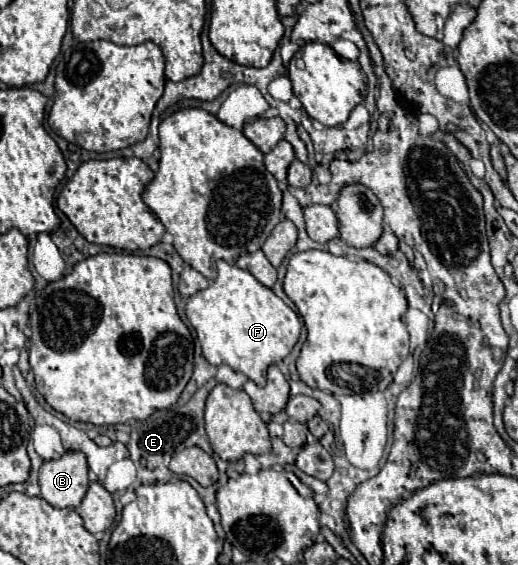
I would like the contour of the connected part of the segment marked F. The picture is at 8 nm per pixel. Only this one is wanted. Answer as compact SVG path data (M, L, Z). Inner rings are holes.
M219 261L217 277L209 287L187 299L185 313L197 331L205 359L211 365L229 365L257 385L265 385L267 367L285 359L301 333L301 321L291 307L249 271L225 261Z

